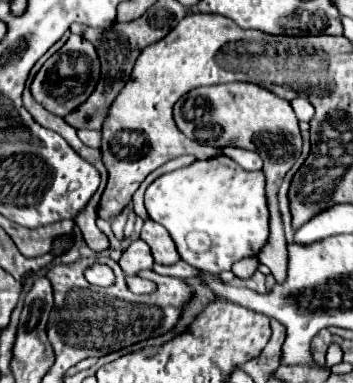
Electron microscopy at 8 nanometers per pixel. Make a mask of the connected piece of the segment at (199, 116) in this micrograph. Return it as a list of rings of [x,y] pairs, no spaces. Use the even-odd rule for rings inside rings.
[[[232,81],[226,85],[210,85],[210,87],[196,87],[182,95],[174,105],[174,123],[176,127],[192,141],[198,141],[208,147],[224,149],[224,147],[240,147],[256,151],[262,161],[262,173],[266,175],[266,203],[268,203],[269,235],[266,247],[258,253],[258,261],[264,263],[276,281],[284,281],[286,277],[286,239],[282,229],[282,219],[278,211],[276,191],[278,183],[282,181],[284,173],[294,165],[296,157],[300,155],[302,137],[298,129],[298,119],[290,107],[290,103],[260,85]]]

